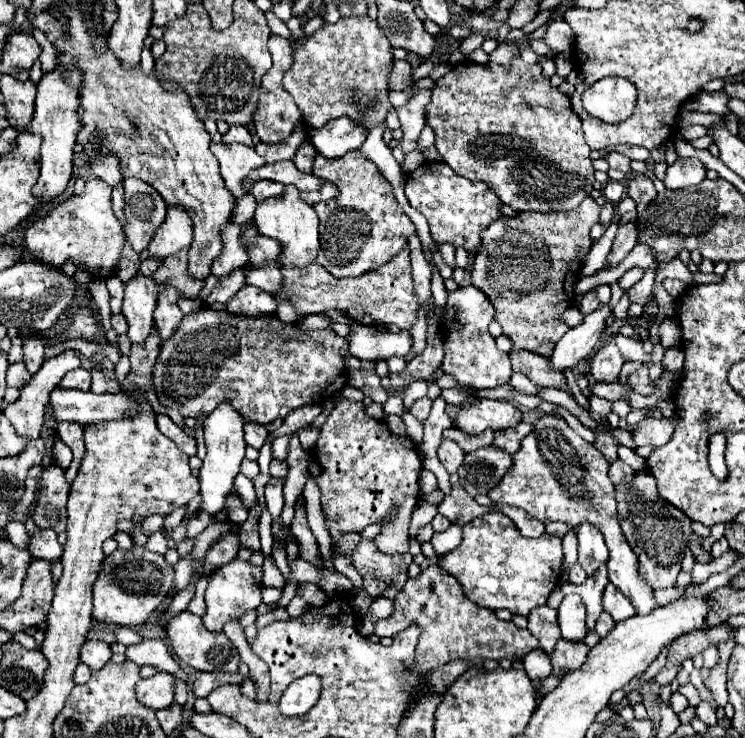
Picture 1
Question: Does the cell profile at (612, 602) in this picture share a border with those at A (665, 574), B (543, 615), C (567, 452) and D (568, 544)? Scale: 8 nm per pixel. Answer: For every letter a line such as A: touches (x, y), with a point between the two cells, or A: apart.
A: apart
B: apart
C: touches (625, 595)
D: apart

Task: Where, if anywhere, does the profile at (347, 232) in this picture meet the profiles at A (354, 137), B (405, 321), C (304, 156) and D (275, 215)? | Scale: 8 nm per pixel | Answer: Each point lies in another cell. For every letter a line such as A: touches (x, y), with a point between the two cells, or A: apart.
A: touches (335, 157)
B: touches (361, 273)
C: touches (312, 162)
D: touches (318, 232)

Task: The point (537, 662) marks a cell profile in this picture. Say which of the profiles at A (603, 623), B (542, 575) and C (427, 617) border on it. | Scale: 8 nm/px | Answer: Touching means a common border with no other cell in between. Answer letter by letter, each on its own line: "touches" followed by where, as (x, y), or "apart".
A: apart
B: apart
C: touches (528, 652)

